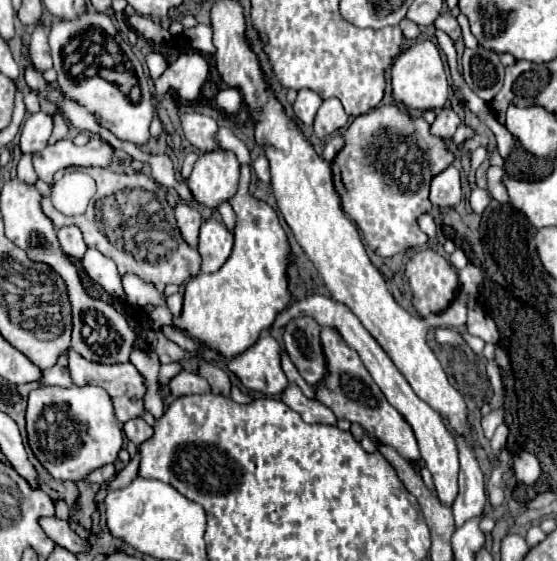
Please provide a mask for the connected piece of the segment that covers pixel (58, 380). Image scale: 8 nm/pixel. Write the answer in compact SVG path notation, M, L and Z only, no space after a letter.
M63 354L59 356L59 360L57 360L57 364L55 364L53 368L43 370L41 374L43 374L43 376L41 376L39 384L51 384L51 386L63 386L63 388L67 388L67 386L71 386L71 384L73 384L73 382L71 382L71 378L69 378L67 360L65 360L65 356L63 356Z

